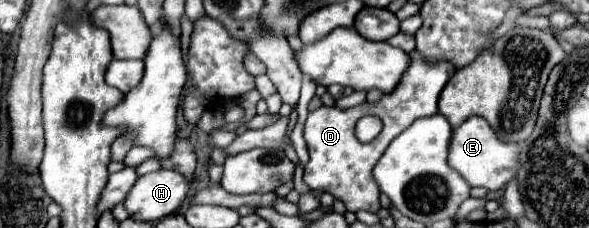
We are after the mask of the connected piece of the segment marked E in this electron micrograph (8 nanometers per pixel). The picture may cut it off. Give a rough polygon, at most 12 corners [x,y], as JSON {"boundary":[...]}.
{"boundary":[[485,118],[451,134],[449,164],[497,192],[517,174],[521,144]]}

